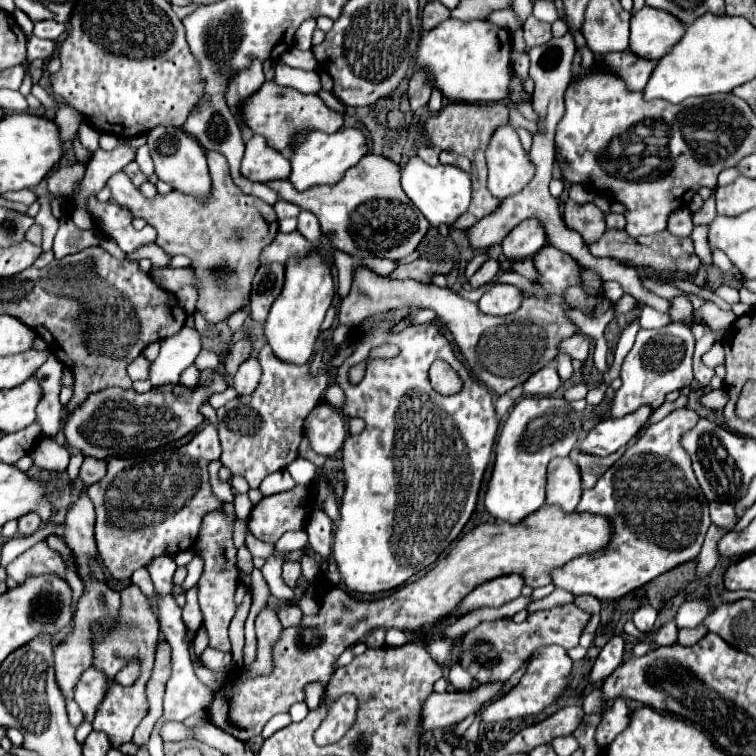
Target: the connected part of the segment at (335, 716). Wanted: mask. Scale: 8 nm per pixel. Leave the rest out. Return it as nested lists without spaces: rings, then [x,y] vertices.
[[[341,696],[330,706],[328,716],[320,724],[314,733],[314,741],[319,746],[332,744],[340,738],[344,738],[344,732],[354,724],[356,720],[356,708],[358,700],[350,696]]]

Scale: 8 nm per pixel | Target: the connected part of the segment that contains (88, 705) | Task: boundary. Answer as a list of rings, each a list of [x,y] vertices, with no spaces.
[[[88,668],[74,688],[74,700],[84,712],[84,720],[94,720],[94,712],[100,706],[104,692],[108,692],[108,676],[98,668]]]

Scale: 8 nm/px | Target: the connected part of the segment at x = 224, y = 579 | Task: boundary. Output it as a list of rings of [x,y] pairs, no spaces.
[[[218,510],[218,512],[208,512],[204,516],[200,534],[196,540],[200,556],[204,558],[204,574],[200,578],[200,608],[202,608],[202,616],[204,616],[204,626],[210,636],[210,646],[223,652],[231,650],[228,626],[238,608],[234,602],[236,586],[232,586],[232,584],[238,584],[240,572],[236,568],[236,548],[232,542],[232,534],[234,534],[234,526],[228,522],[228,514]]]

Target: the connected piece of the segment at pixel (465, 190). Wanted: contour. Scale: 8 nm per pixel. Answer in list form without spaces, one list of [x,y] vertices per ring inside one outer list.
[[[416,154],[402,166],[402,190],[414,202],[414,206],[424,214],[432,226],[448,224],[452,226],[458,216],[468,210],[470,204],[470,176],[456,166],[428,166]]]

